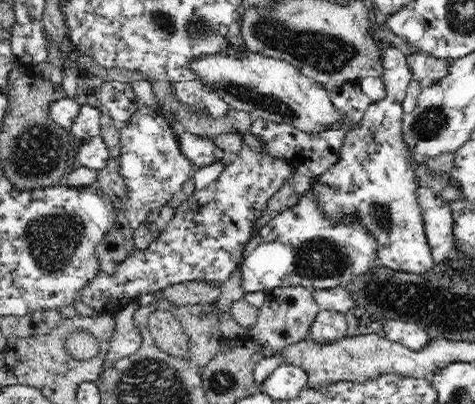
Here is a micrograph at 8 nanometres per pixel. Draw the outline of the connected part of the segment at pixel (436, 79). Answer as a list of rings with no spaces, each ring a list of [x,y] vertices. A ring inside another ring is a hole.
[[[416,53],[407,58],[410,65],[413,80],[417,81],[421,89],[427,89],[437,85],[450,72],[454,60],[437,59],[431,54]]]

